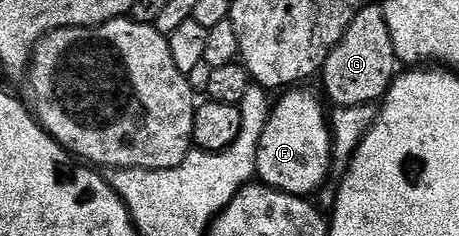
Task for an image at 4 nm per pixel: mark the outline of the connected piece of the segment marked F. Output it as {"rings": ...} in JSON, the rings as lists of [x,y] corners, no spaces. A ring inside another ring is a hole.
{"rings":[[[294,87],[283,92],[282,97],[277,98],[276,104],[271,108],[270,118],[264,127],[264,135],[260,135],[260,147],[256,151],[256,167],[254,172],[257,180],[263,185],[272,187],[281,193],[309,198],[326,181],[326,176],[332,170],[334,160],[334,139],[332,125],[328,120],[328,109],[320,100],[317,92],[309,93],[306,87]]]}

